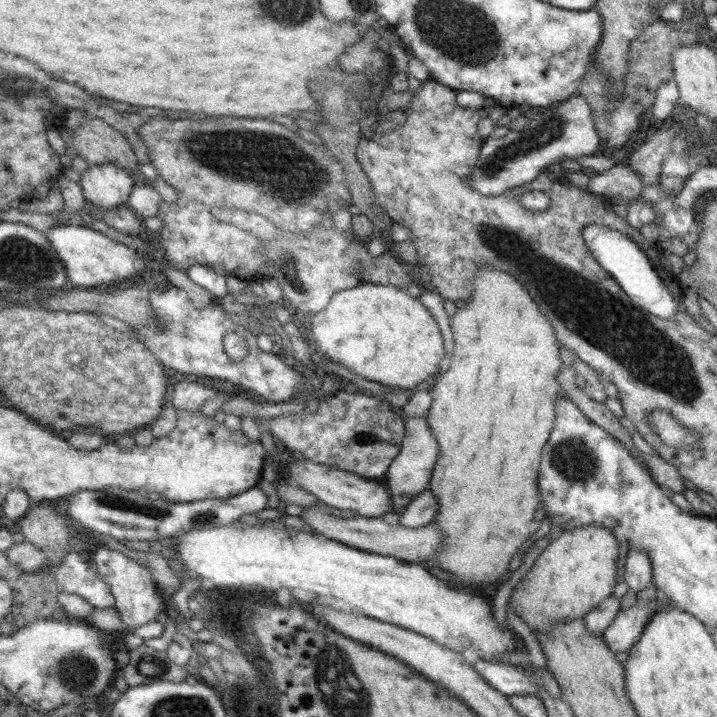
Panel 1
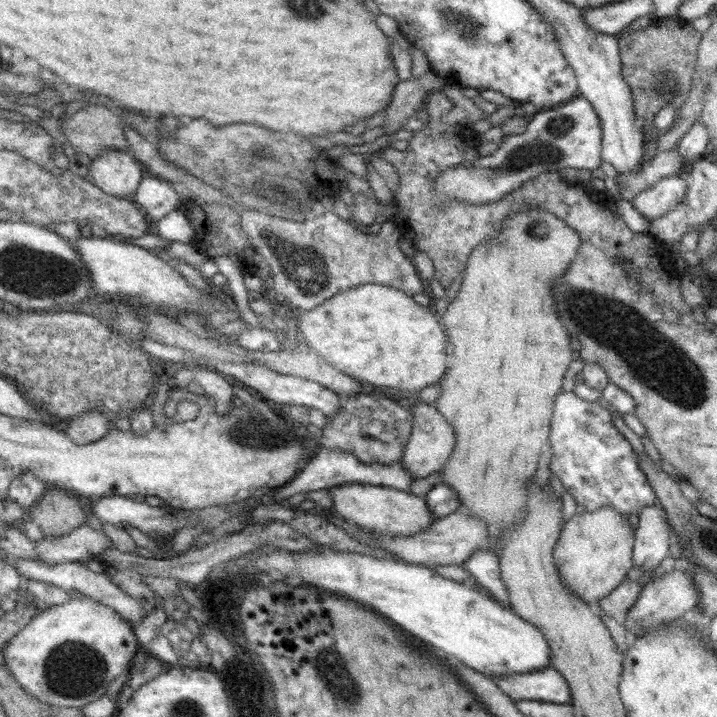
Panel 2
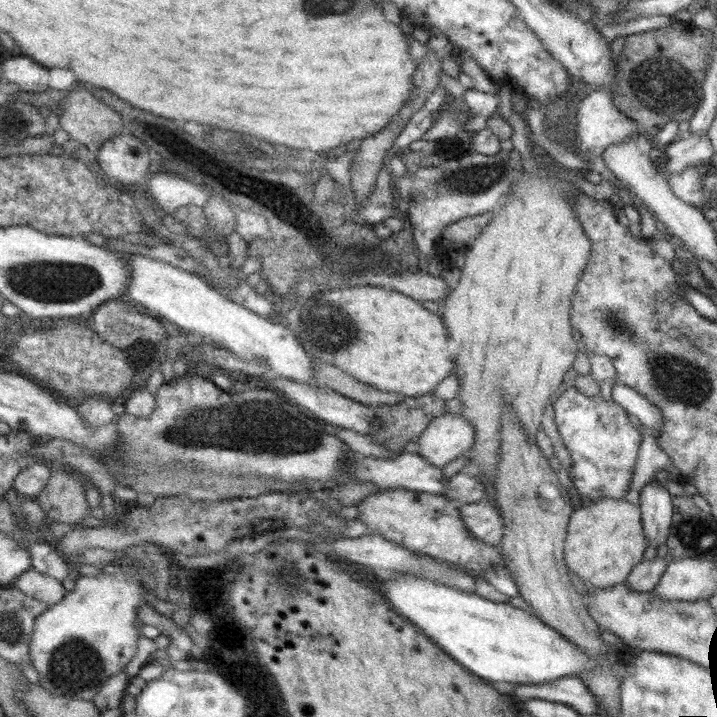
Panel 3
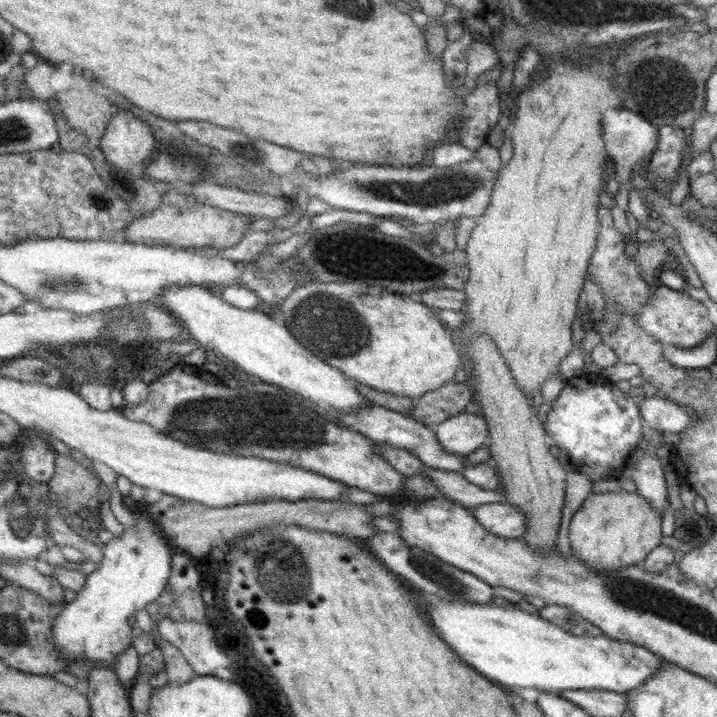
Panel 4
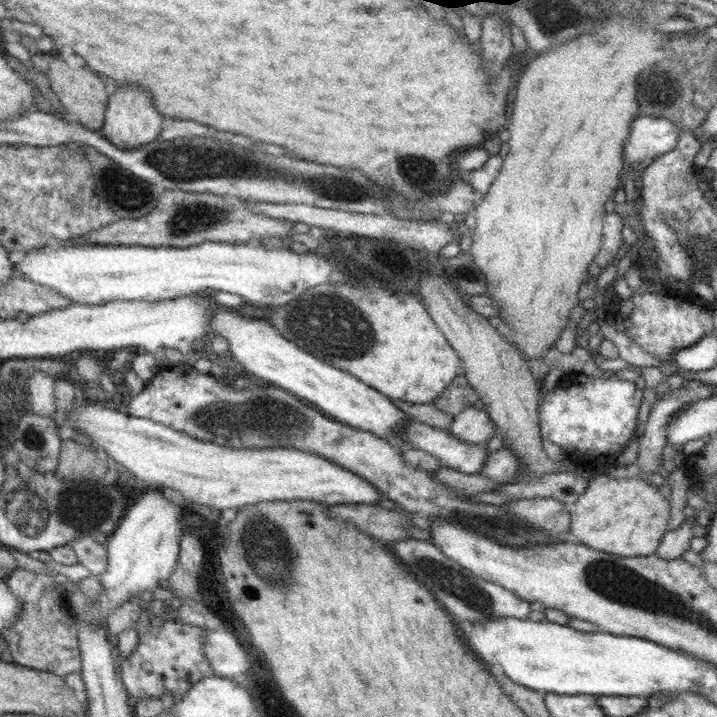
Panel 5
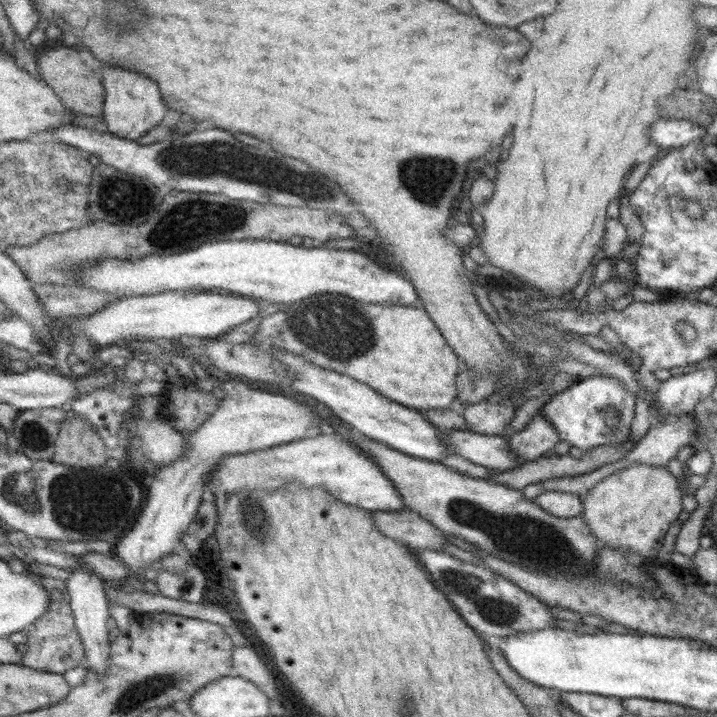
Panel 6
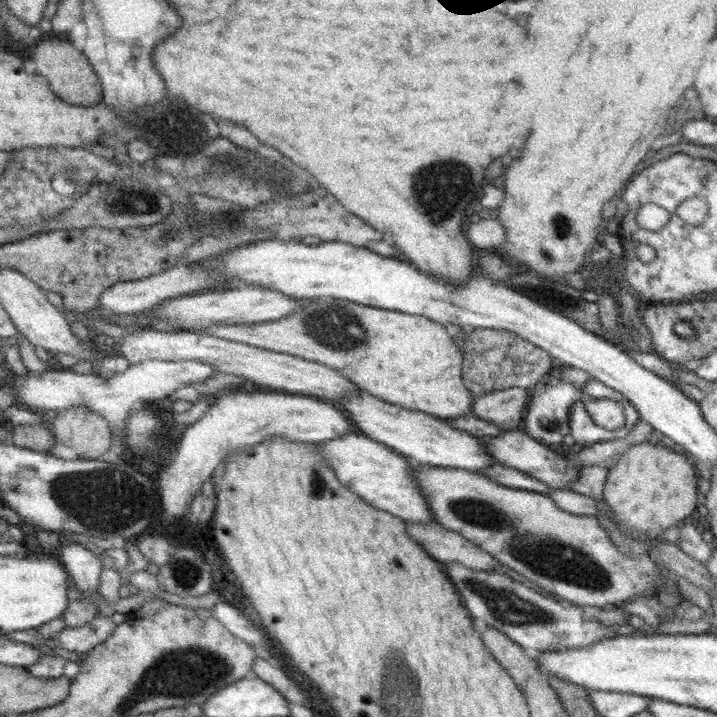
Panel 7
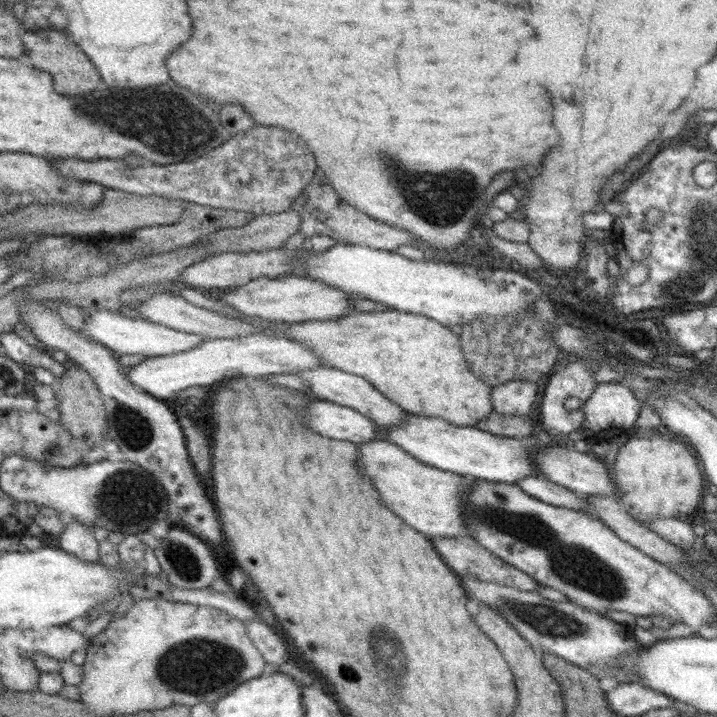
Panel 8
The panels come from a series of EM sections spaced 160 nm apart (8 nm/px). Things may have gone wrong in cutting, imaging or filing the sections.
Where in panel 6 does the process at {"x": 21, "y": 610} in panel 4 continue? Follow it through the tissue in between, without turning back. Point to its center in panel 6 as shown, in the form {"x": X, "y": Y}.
{"x": 53, "y": 646}

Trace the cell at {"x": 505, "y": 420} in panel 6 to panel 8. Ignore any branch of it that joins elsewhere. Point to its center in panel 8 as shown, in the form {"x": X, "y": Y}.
{"x": 513, "y": 398}

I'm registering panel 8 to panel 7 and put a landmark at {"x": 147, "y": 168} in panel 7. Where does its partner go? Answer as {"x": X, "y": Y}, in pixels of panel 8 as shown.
{"x": 147, "y": 168}

